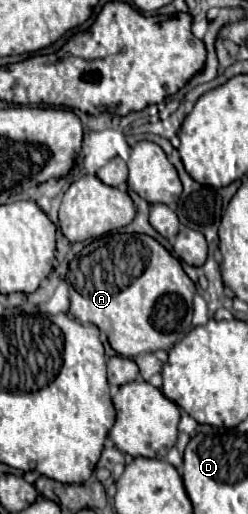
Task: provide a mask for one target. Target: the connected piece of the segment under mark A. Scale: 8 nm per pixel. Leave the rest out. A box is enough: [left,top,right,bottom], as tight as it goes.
[67,232,195,358]

